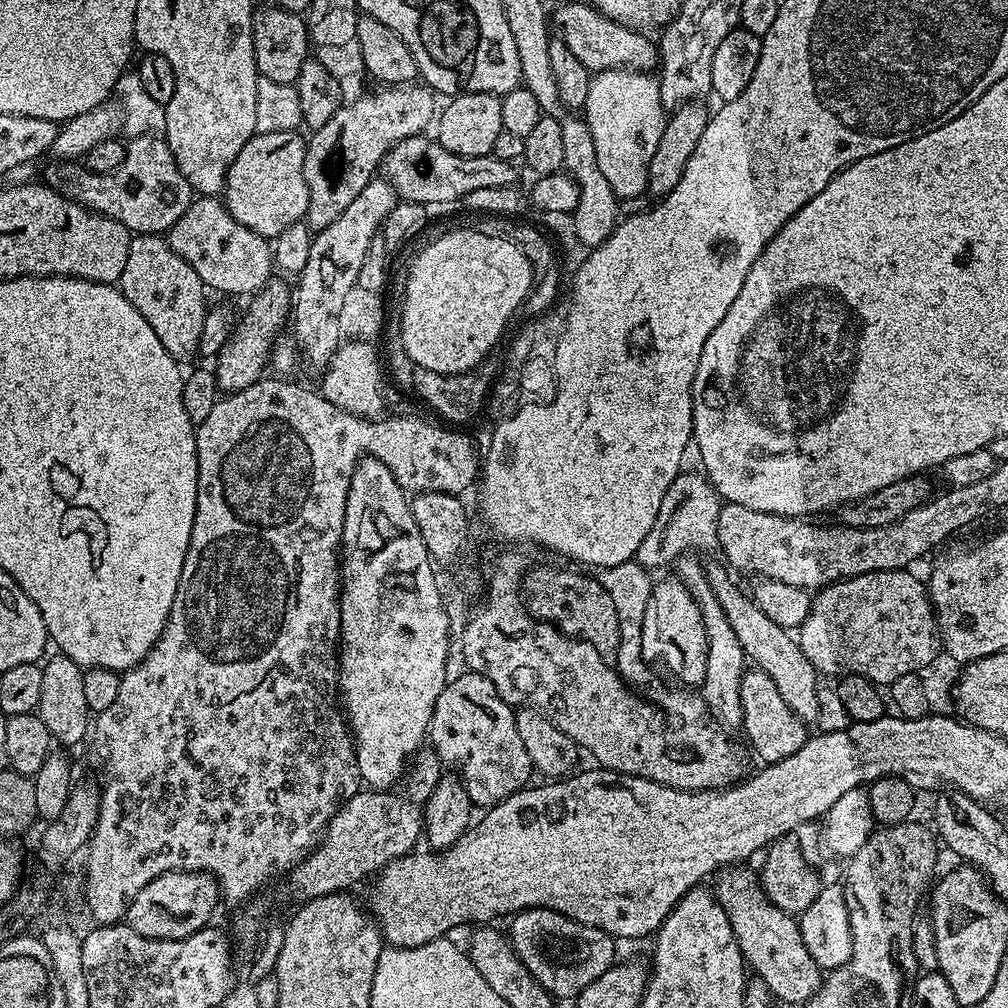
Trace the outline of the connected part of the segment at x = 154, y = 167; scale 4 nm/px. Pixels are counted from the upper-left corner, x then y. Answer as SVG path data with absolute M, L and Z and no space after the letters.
M160 134L129 139L124 149L122 166L118 166L112 172L92 172L80 162L52 162L49 165L44 176L42 172L43 183L91 212L122 222L122 226L126 226L133 234L167 233L168 229L174 226L174 222L178 222L178 218L186 214L186 210L192 205L194 199L192 188L186 182L182 170L178 170L174 162L174 154L170 154L170 146Z

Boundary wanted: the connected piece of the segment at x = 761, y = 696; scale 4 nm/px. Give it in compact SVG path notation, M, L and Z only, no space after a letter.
M759 670L745 671L740 683L742 696L742 714L744 722L742 732L748 735L752 748L761 756L764 764L773 764L782 758L790 758L794 750L802 750L802 746L808 741L809 729L786 706L782 694L778 694L778 686L770 679L770 674Z

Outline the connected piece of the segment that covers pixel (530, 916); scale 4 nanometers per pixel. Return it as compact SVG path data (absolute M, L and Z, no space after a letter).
M525 908L511 917L506 936L533 979L553 998L575 998L590 982L613 967L617 941L602 930L586 926L549 908Z

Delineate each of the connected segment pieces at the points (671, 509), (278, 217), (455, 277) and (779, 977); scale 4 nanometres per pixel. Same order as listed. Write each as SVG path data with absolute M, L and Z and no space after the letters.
M681 471L680 475L666 490L666 498L662 498L662 506L658 506L658 518L654 526L650 526L650 534L642 538L642 546L638 546L634 557L635 563L643 568L655 570L664 568L679 560L683 554L701 548L704 552L716 552L718 542L718 514L722 501L703 471Z
M299 131L274 134L257 132L246 142L246 146L242 146L242 150L238 150L238 158L234 158L224 183L222 203L224 209L234 218L234 222L242 222L246 230L254 230L254 234L265 238L275 238L278 234L282 234L282 230L286 230L286 226L299 224L307 217L308 191L304 177L306 140L300 135Z
M464 228L461 232L448 232L445 236L440 236L437 240L432 240L416 257L412 260L412 265L408 268L408 281L404 284L404 305L399 305L399 312L402 318L402 343L406 348L406 353L413 360L416 368L434 370L438 374L453 376L463 372L473 371L485 363L484 359L492 352L492 347L500 340L500 335L504 332L504 327L512 320L512 315L528 299L528 292L532 284L532 264L527 260L527 254L514 241L505 240L502 237L490 238L490 234L479 230Z
M729 866L715 880L716 901L722 910L726 910L726 918L730 918L730 926L744 955L745 965L751 971L753 968L752 972L766 982L777 1001L780 999L784 1004L804 1005L820 988L822 970L814 958L810 958L806 942L802 942L799 919L770 902L757 873L751 872L748 866Z

